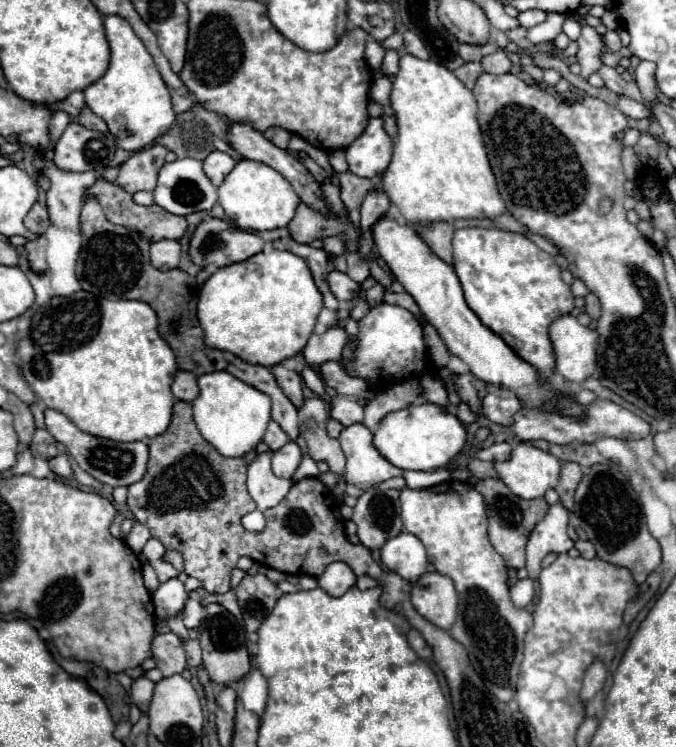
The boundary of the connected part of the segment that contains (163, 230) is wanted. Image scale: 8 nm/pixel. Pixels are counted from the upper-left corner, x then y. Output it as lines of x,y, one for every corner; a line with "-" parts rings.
98,180
88,192
86,196
96,196
104,208
104,214
106,218
112,222
112,224
118,224
118,226
124,226
124,228
130,228
130,230
136,230
140,234
144,234
146,238
150,240
162,240
162,238
170,238
170,240
180,240
188,228
186,224
186,218
184,216
176,216
176,214
170,214
170,212
164,212
164,208
152,204
152,206
140,206
132,200
132,194
128,194
124,188
112,184
112,182
106,182
106,180

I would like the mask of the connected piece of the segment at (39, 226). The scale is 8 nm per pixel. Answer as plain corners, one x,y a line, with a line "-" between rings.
36,202
36,204
30,208
30,212
28,212
24,224
26,224
26,228
28,228
30,232
34,232
34,234
42,234
42,232
46,232
46,228
50,226
48,210

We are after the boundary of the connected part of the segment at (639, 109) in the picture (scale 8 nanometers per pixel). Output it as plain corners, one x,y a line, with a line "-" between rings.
618,96
616,108
618,108
620,112
624,112
626,116
636,118
636,120
642,120
642,118
648,118
648,116
650,116
648,108
644,108
642,102
636,102
636,100
628,98
628,96

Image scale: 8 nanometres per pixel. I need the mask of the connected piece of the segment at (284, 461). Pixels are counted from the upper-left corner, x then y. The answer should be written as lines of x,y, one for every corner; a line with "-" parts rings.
290,440
286,446
282,446
278,452
272,454
272,470
280,478
292,478
300,460
302,460
302,450
296,442

